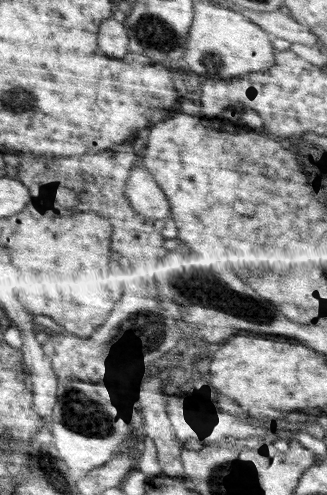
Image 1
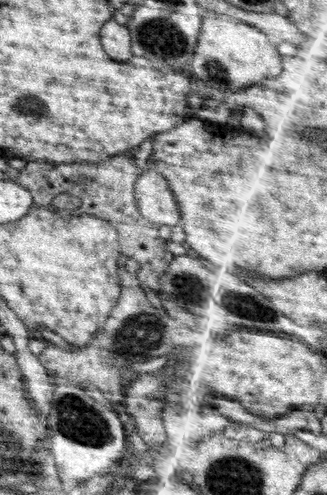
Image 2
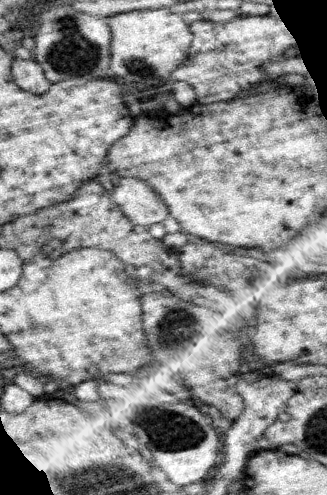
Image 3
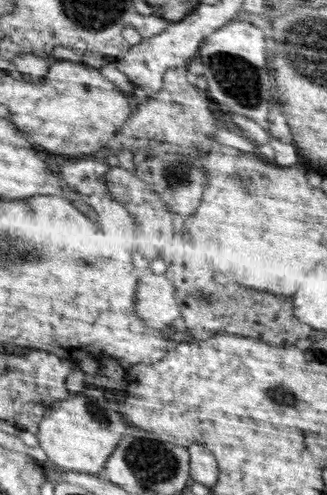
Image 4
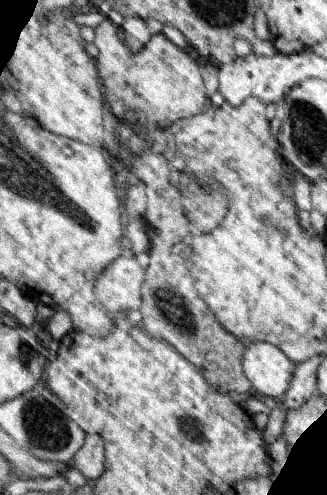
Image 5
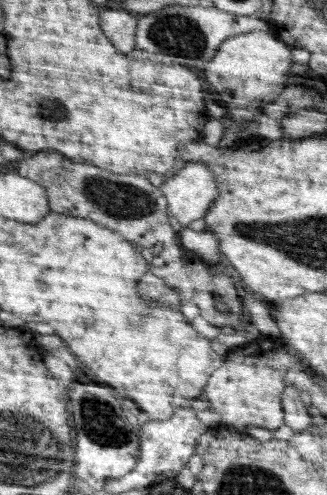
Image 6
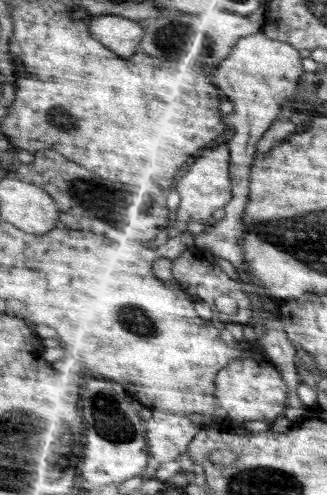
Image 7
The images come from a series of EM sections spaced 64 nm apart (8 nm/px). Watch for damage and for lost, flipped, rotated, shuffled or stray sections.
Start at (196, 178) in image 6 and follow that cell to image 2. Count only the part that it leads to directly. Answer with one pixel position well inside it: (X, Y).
(158, 203)

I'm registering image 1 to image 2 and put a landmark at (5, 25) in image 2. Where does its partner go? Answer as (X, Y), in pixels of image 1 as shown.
(2, 21)

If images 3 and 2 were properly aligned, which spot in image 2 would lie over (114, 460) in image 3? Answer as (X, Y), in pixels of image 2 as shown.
(22, 427)

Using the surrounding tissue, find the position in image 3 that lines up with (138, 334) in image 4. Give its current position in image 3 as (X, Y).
(147, 161)

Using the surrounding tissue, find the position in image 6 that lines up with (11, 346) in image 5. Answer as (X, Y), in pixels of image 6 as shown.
(244, 85)

